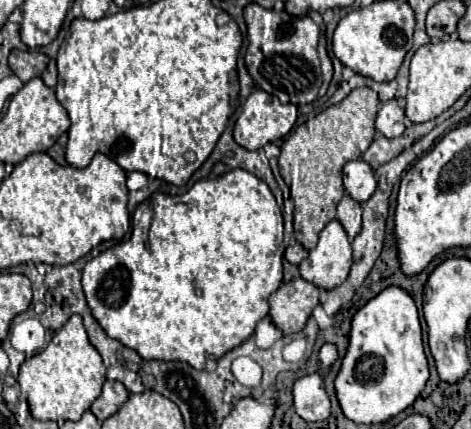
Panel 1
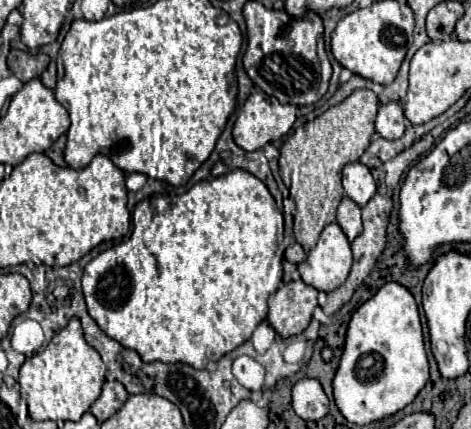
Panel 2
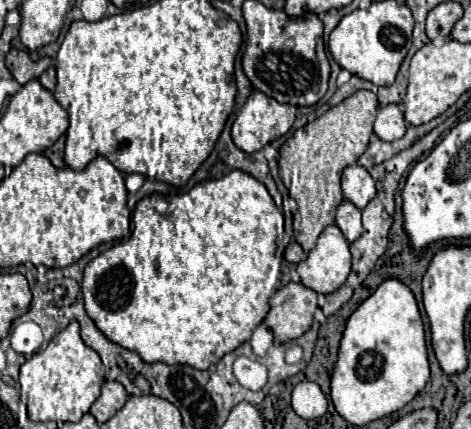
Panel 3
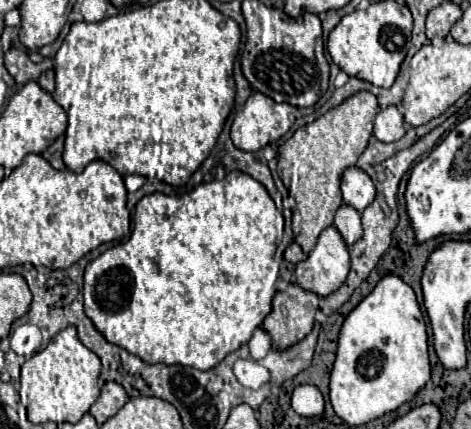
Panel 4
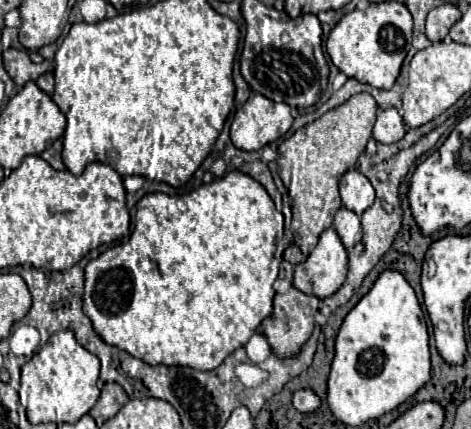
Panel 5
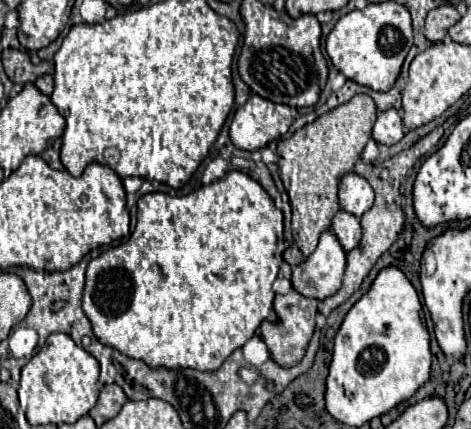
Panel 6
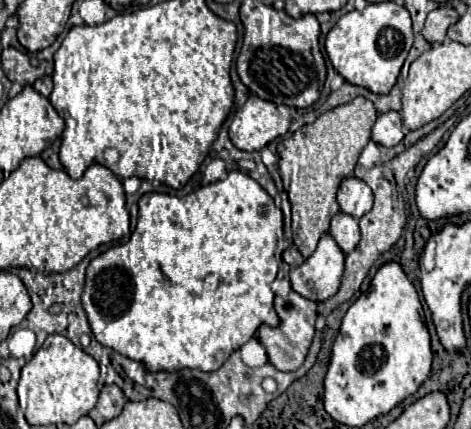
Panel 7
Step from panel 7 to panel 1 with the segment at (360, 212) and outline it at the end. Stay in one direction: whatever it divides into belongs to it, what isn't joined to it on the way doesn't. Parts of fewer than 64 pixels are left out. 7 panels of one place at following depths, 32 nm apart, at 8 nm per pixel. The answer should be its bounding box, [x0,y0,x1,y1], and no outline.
[344,158,376,202]

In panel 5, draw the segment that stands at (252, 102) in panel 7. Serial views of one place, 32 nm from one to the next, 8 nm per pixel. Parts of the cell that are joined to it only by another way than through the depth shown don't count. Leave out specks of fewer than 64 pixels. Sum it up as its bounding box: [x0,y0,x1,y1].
[230,94,294,152]

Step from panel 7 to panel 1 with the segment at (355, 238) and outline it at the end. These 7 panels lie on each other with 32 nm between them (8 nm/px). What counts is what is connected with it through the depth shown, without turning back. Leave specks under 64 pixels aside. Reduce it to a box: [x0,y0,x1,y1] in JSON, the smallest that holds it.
[338,194,362,240]

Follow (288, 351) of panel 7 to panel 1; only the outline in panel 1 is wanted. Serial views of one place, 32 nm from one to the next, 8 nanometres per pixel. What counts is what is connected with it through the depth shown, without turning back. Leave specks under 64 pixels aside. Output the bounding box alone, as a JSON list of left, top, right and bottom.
[270,278,320,334]

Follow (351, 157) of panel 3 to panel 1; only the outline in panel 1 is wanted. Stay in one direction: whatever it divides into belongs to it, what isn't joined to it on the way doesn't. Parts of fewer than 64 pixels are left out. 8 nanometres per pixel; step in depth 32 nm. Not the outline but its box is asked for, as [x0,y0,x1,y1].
[278,88,378,250]

